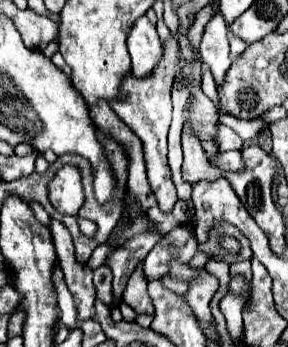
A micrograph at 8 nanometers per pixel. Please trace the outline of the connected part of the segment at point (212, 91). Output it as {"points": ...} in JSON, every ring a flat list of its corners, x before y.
{"points":[[206,65,202,69,202,91,218,105,218,99,216,99,216,81,214,81,214,77,212,77,212,73,210,73,210,69]]}

